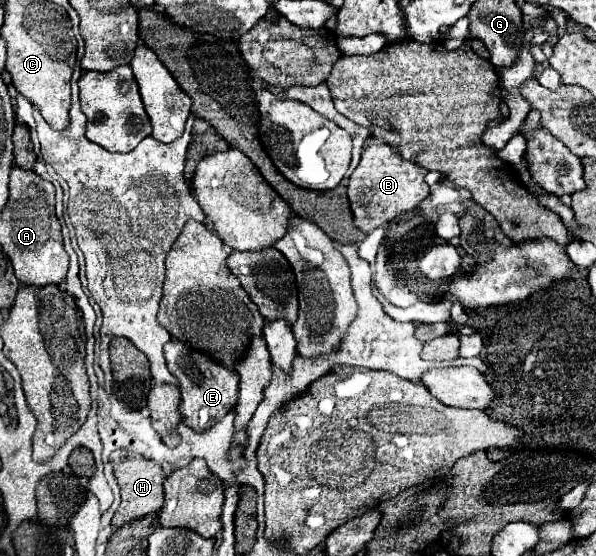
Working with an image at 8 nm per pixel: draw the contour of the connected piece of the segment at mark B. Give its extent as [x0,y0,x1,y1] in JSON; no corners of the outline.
[347,139,429,233]

